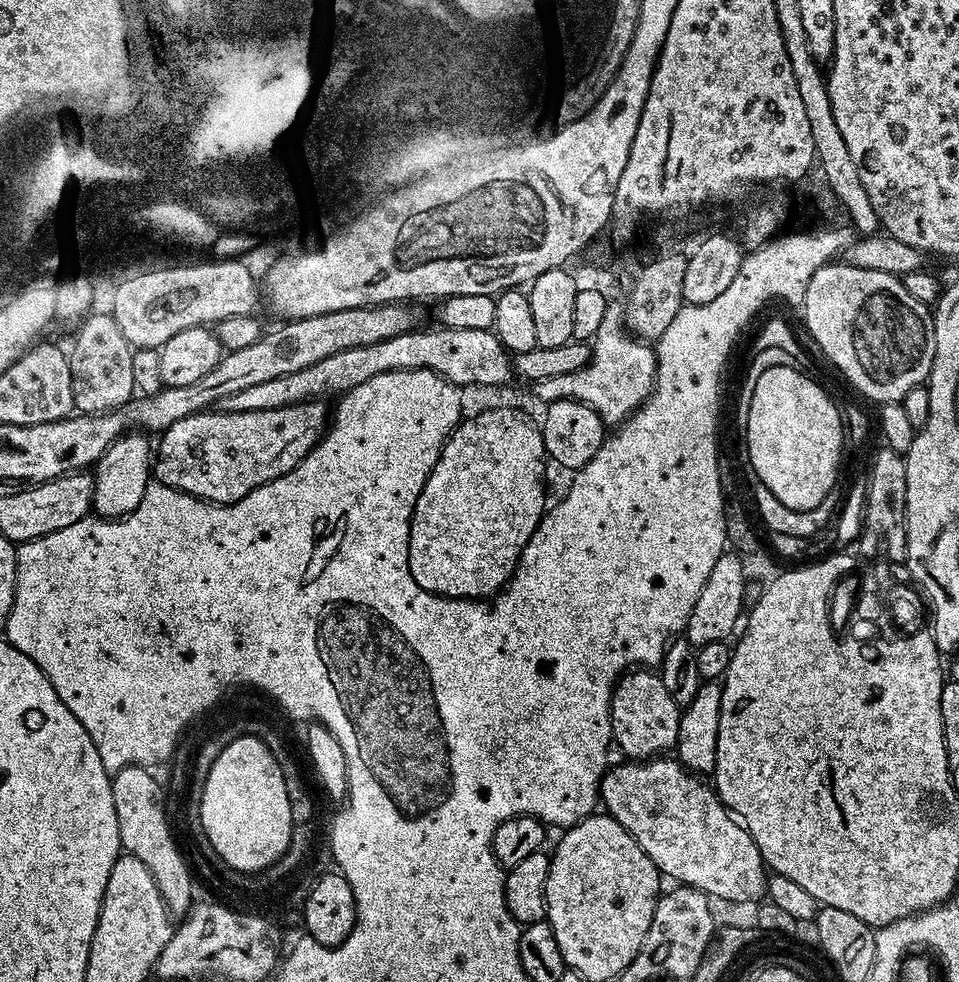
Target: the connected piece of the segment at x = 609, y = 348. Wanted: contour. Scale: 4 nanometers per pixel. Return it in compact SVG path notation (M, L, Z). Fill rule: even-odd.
M610 306L603 316L602 325L599 326L590 344L591 362L581 369L580 374L573 377L571 387L566 390L565 399L580 400L594 409L607 427L615 427L628 419L648 397L652 395L656 383L656 353L647 343L633 338L626 331L624 313L621 307Z

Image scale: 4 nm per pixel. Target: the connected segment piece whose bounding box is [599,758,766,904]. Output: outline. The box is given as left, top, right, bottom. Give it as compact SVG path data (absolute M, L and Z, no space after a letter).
M649 758L643 762L624 762L628 764L620 764L609 767L605 771L604 777L600 780L600 795L599 799L606 807L607 815L613 816L625 830L633 836L638 842L638 846L642 846L642 850L646 850L646 854L660 869L665 877L673 876L676 882L681 885L696 888L700 892L707 893L709 897L717 896L720 900L733 900L736 904L748 904L751 900L759 901L766 892L766 865L764 859L760 857L758 846L754 842L754 838L749 834L747 828L740 823L739 819L733 813L729 812L724 807L724 803L720 800L720 795L716 793L715 787L711 783L703 784L699 775L693 774L680 763L679 759L671 758L672 760L664 760L668 758Z

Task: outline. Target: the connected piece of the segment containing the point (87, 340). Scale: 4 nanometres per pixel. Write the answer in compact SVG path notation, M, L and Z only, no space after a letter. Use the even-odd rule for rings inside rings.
M107 311L98 312L89 315L79 325L68 358L76 390L75 411L80 414L115 412L133 399L135 392L132 391L136 388L136 364L132 361L134 349L116 319Z

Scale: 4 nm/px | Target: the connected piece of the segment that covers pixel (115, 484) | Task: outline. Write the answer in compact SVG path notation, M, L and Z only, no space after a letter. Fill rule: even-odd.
M129 431L111 444L98 461L94 472L96 482L92 499L92 512L95 515L106 520L118 520L121 516L130 515L142 502L154 472L154 444L147 438L149 439L143 431Z

